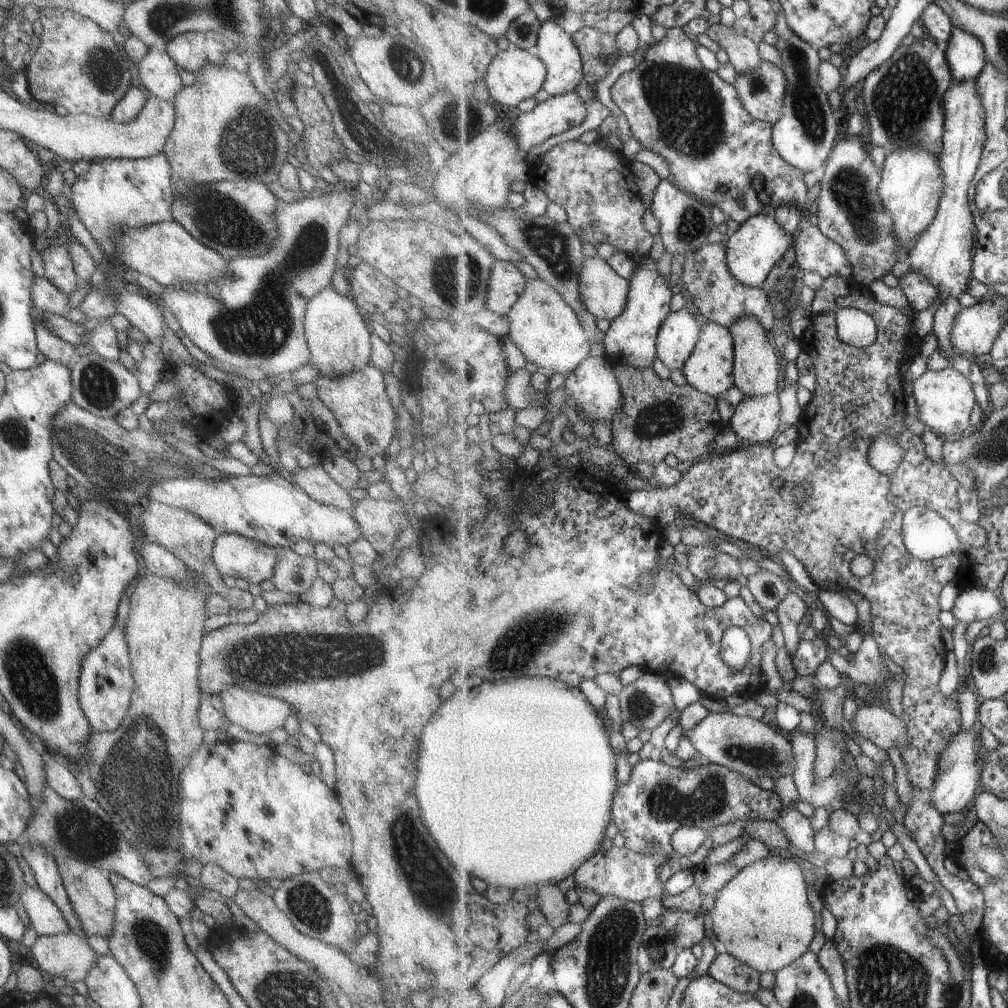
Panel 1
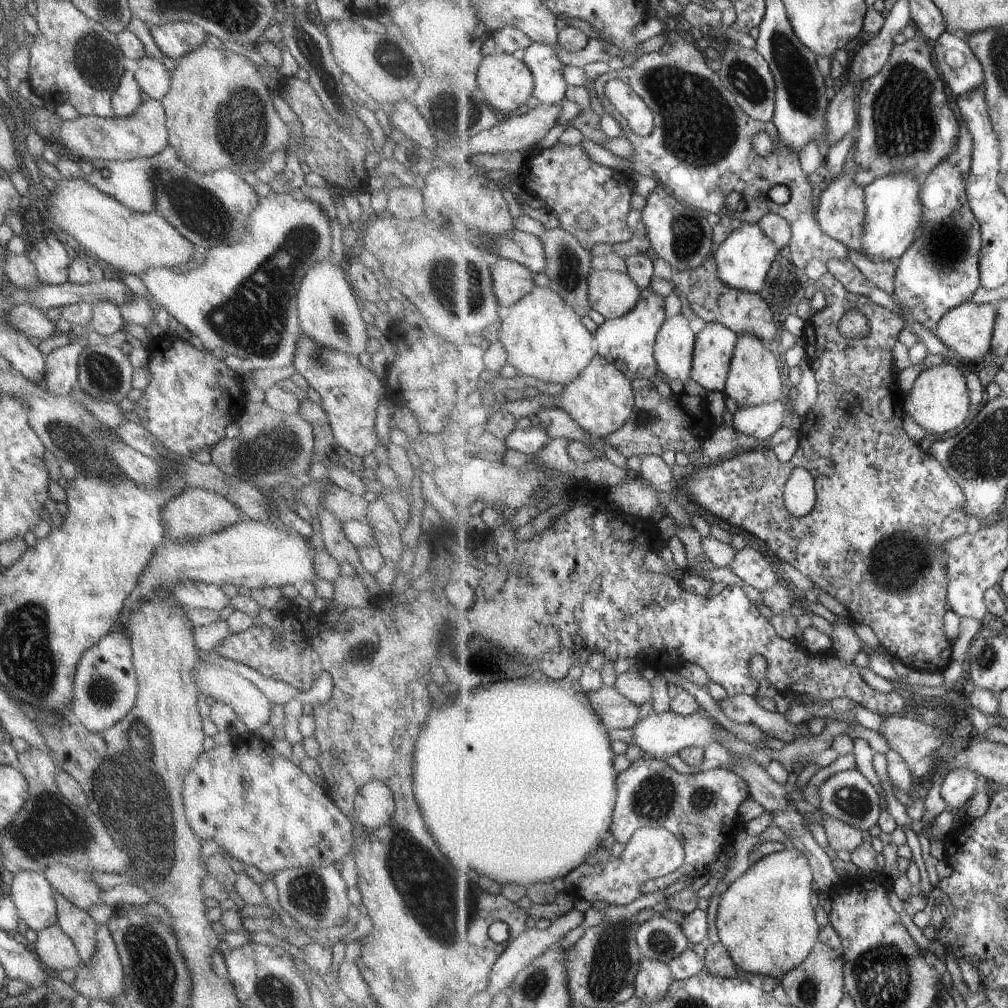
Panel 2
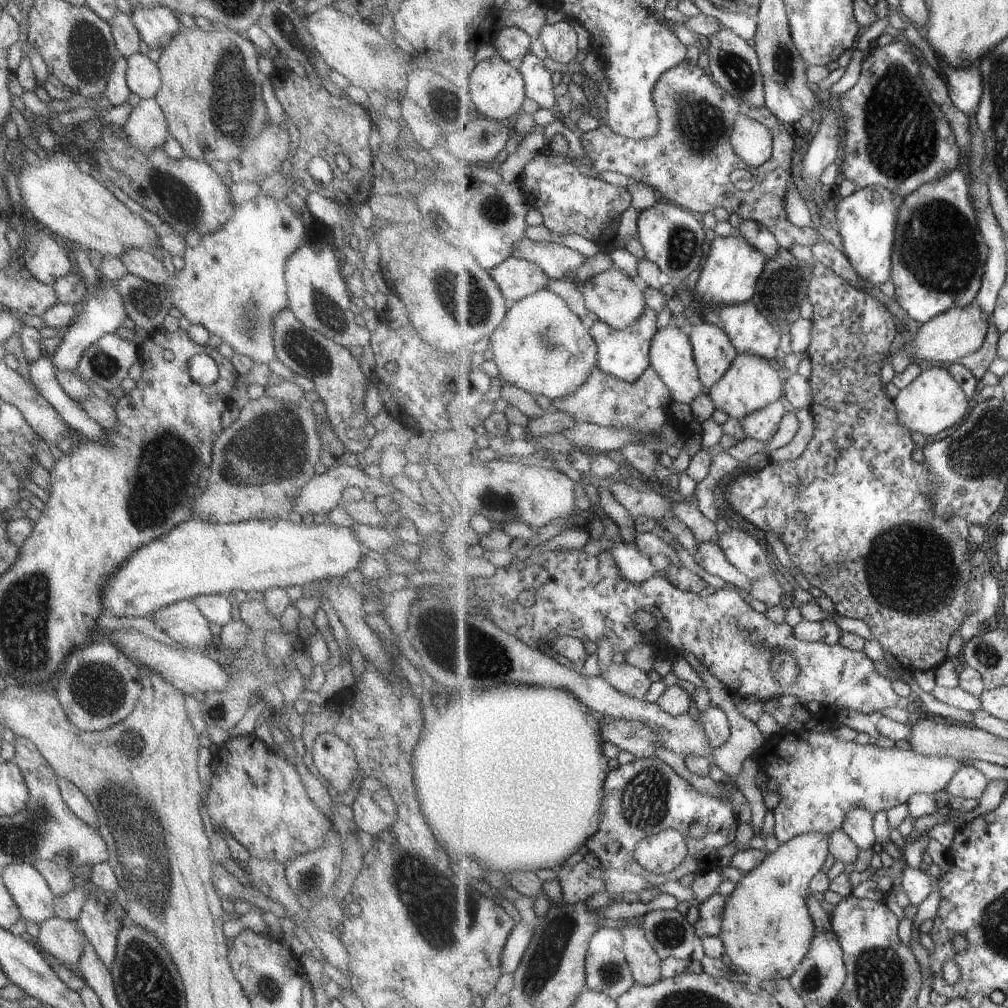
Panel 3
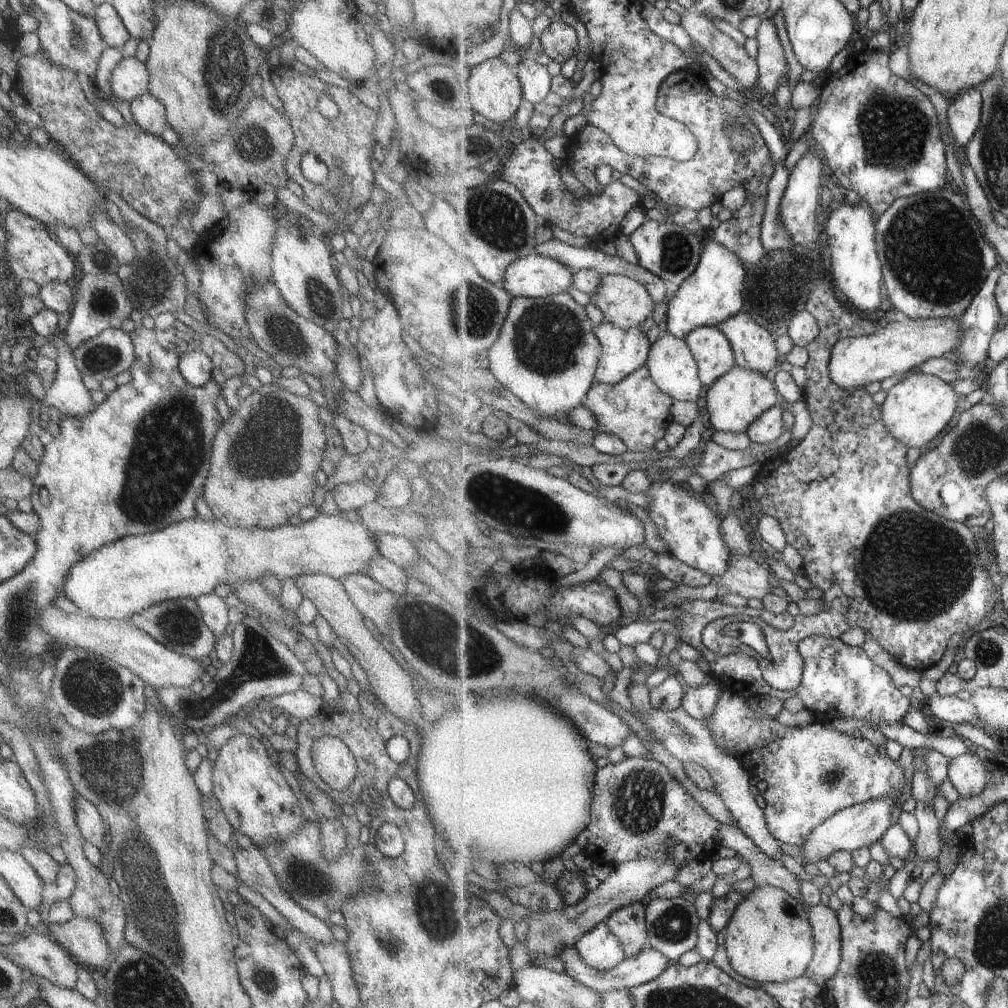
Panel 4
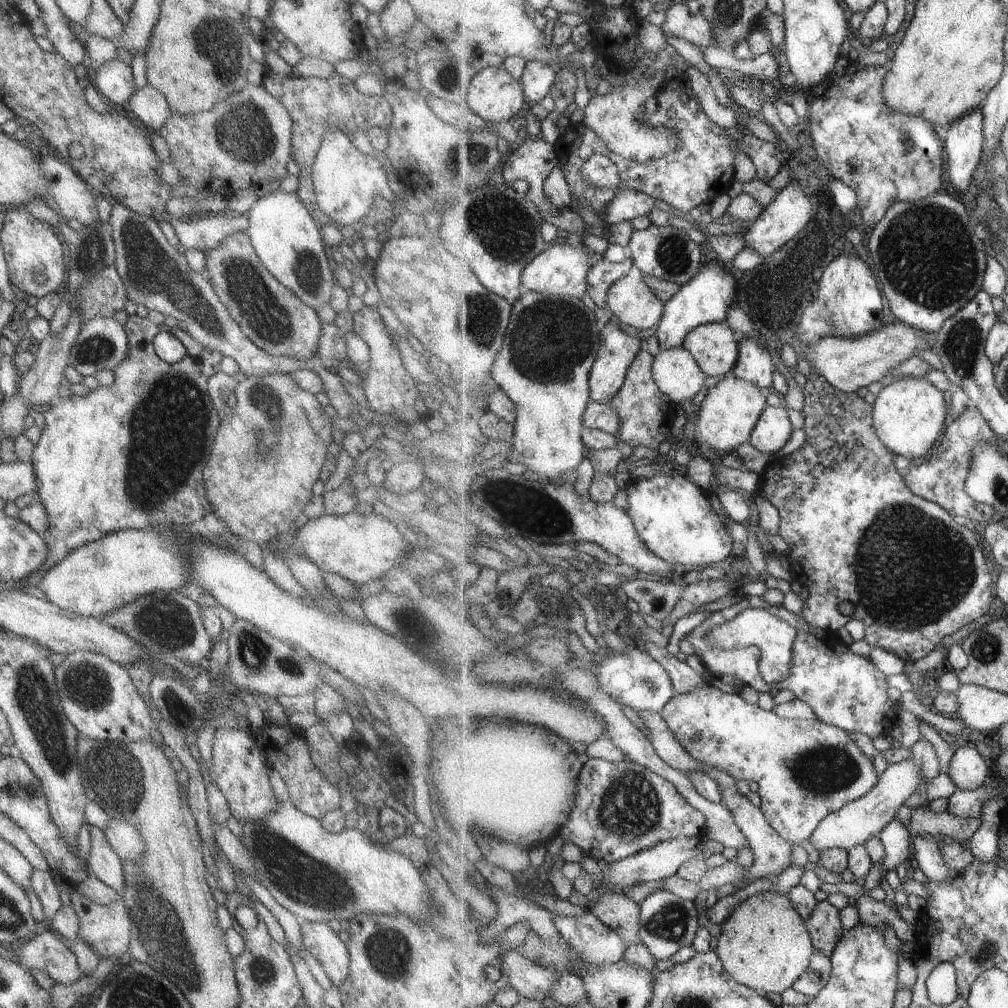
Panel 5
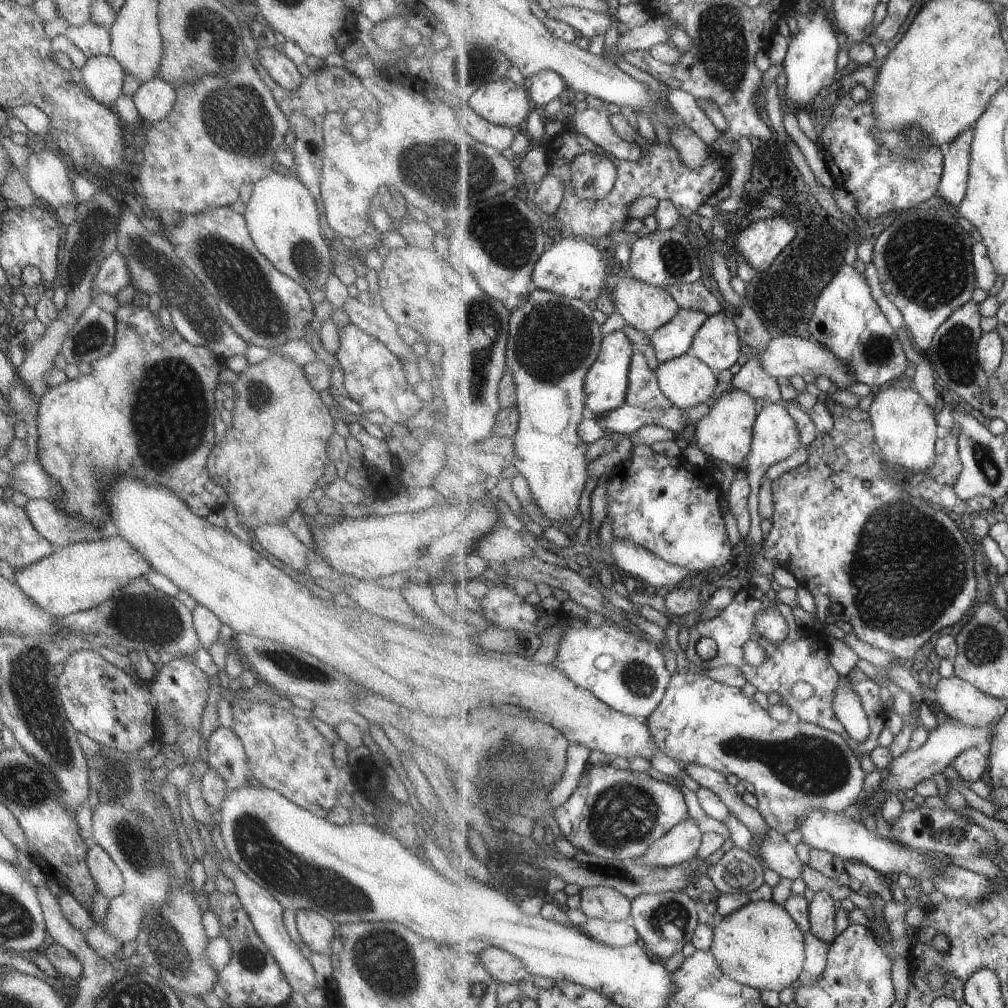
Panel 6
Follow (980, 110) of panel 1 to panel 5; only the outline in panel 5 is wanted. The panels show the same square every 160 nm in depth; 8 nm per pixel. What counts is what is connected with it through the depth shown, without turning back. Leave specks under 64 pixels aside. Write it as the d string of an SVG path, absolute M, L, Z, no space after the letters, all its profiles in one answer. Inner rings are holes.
M944 190L917 202L893 203L874 228L869 238L868 263L879 274L888 306L899 321L915 325L931 336L937 335L946 320L984 288L988 257L992 253L962 198Z

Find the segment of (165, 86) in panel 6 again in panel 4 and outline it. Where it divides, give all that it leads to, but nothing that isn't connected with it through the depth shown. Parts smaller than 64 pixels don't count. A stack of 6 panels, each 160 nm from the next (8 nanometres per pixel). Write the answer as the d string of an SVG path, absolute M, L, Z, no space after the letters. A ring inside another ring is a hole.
M145 92L129 101L133 122L140 130L158 137L168 126L163 105Z

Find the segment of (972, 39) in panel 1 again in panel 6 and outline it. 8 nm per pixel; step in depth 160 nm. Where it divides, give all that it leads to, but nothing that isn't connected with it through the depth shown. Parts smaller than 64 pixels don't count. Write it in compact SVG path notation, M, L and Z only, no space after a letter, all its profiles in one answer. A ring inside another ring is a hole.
M973 124L953 142L948 143L942 151L944 171L937 196L941 196L942 200L951 206L959 206L968 191L974 134Z

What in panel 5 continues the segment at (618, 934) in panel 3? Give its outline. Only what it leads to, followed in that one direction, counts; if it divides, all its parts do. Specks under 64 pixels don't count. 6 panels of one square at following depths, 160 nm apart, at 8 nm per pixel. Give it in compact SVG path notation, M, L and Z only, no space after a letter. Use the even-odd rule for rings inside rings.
M589 910L580 917L553 915L553 920L568 944L589 963L615 963L629 948L625 939Z

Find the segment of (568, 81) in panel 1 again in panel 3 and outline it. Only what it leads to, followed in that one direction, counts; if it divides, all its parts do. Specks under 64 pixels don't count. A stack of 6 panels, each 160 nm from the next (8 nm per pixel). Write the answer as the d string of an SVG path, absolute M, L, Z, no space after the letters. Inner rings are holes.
M527 54L517 63L517 68L526 80L527 97L541 108L558 110L553 74L545 62L535 54Z

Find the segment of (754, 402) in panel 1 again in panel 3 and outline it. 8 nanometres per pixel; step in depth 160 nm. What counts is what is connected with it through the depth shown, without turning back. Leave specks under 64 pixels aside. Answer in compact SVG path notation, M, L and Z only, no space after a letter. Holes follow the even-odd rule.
M775 402L747 418L741 420L743 429L747 432L747 437L757 441L770 441L777 432L779 432L779 424L785 416L787 408L783 402Z

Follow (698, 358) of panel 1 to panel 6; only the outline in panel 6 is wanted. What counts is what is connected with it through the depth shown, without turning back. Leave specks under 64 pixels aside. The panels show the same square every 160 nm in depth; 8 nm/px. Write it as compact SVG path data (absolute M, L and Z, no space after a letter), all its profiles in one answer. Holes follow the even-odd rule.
M721 311L699 329L688 353L719 373L735 366L745 349L736 322L727 312Z

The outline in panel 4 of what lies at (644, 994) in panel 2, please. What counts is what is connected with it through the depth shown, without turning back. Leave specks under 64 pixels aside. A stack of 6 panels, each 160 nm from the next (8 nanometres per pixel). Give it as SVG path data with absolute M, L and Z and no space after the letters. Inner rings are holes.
M641 901L615 911L606 923L615 936L622 941L627 959L637 957L650 942L647 932L646 907L641 904Z

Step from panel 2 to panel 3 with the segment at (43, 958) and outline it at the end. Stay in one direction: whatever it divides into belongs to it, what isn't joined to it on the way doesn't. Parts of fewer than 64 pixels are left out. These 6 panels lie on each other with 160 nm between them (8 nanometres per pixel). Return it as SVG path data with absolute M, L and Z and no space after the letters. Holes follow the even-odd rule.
M52 917L43 920L38 926L35 940L41 950L67 968L74 968L83 954L83 940L86 939L76 920Z

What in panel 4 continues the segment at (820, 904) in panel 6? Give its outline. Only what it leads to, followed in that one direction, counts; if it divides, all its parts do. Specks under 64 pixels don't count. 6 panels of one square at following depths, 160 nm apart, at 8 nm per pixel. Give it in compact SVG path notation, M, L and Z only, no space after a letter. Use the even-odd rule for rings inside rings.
M815 905L808 912L814 925L816 947L804 976L820 987L826 987L838 974L842 964L842 925L837 912L828 906Z

